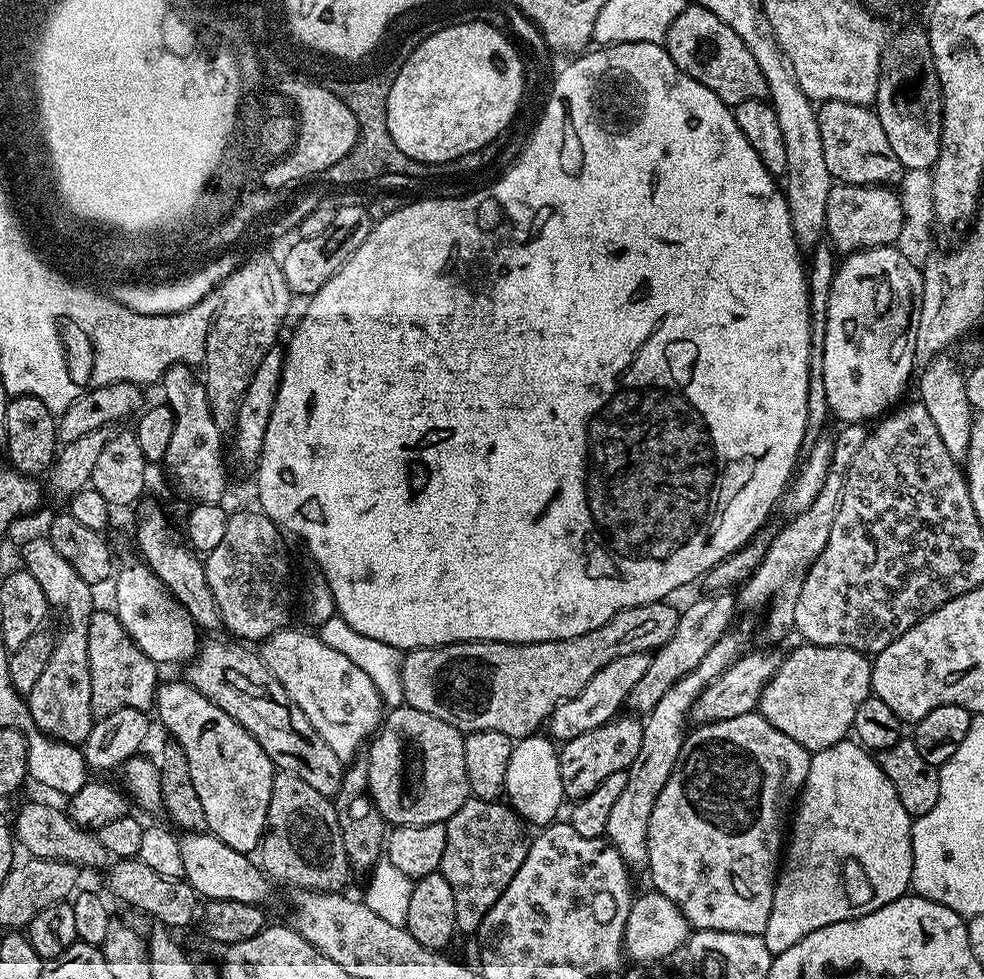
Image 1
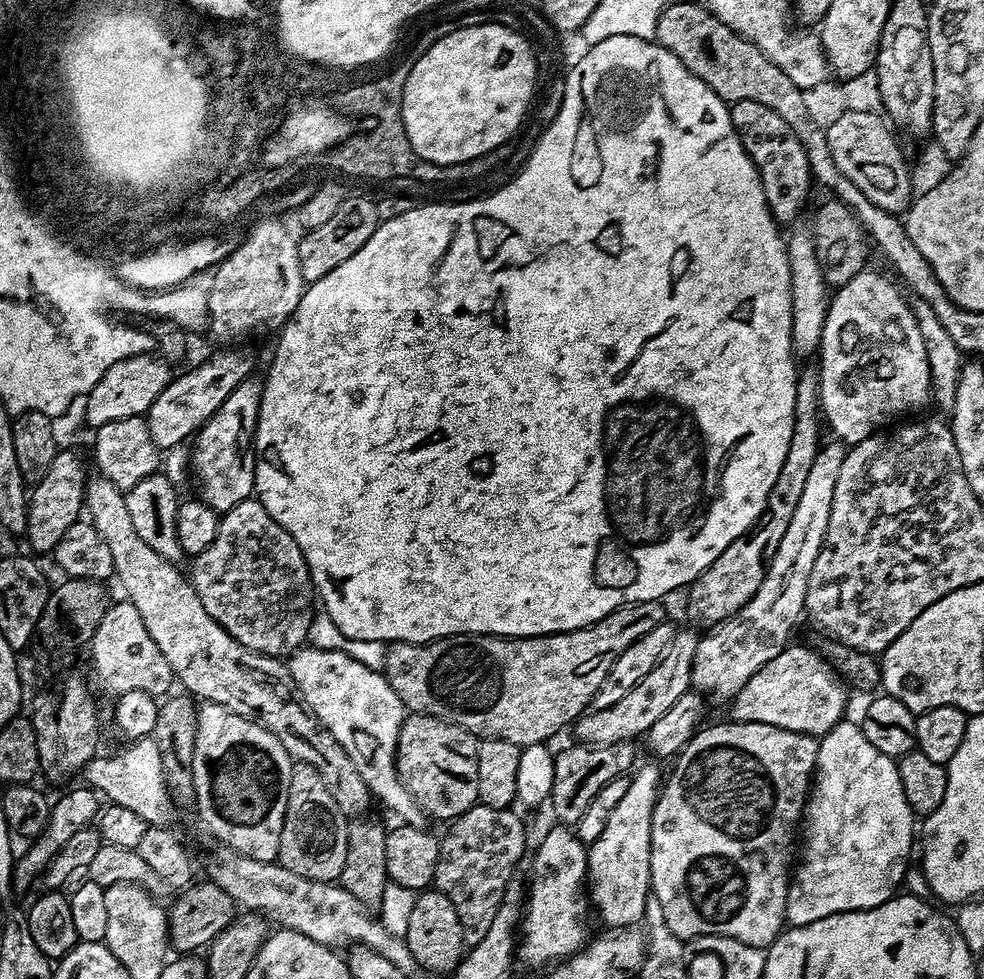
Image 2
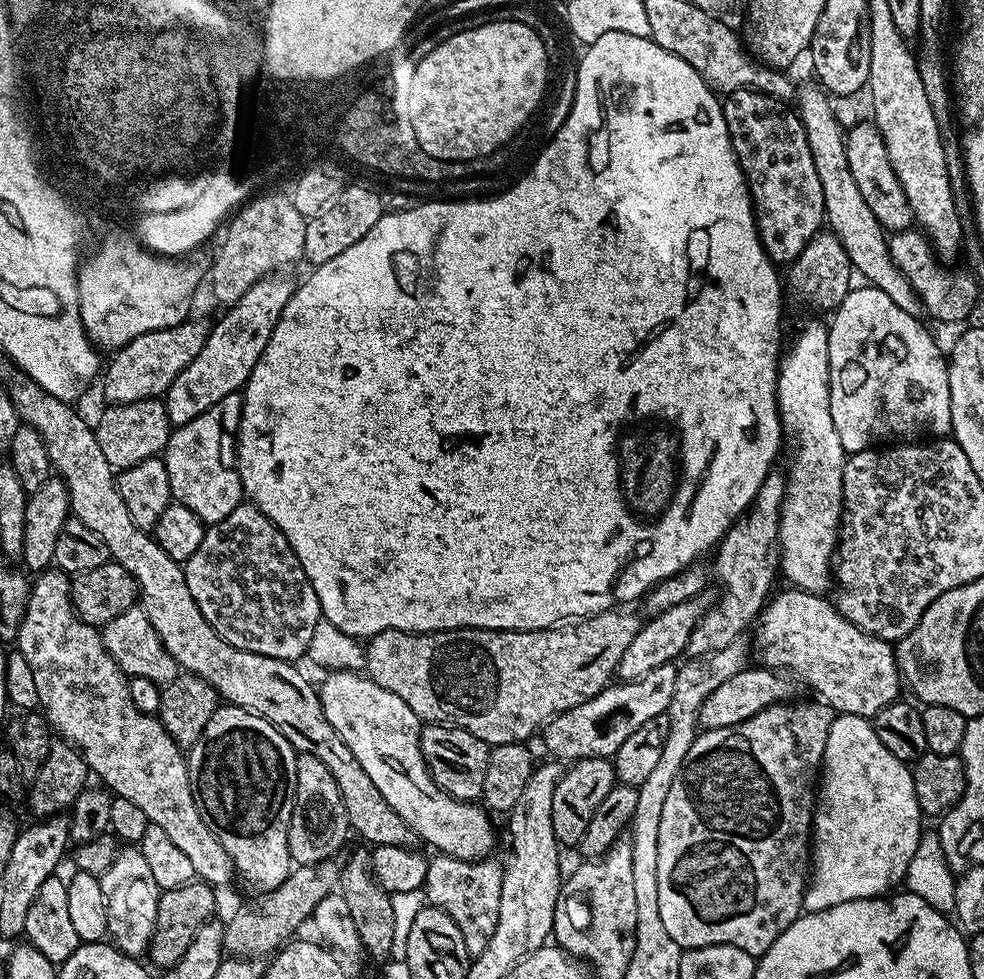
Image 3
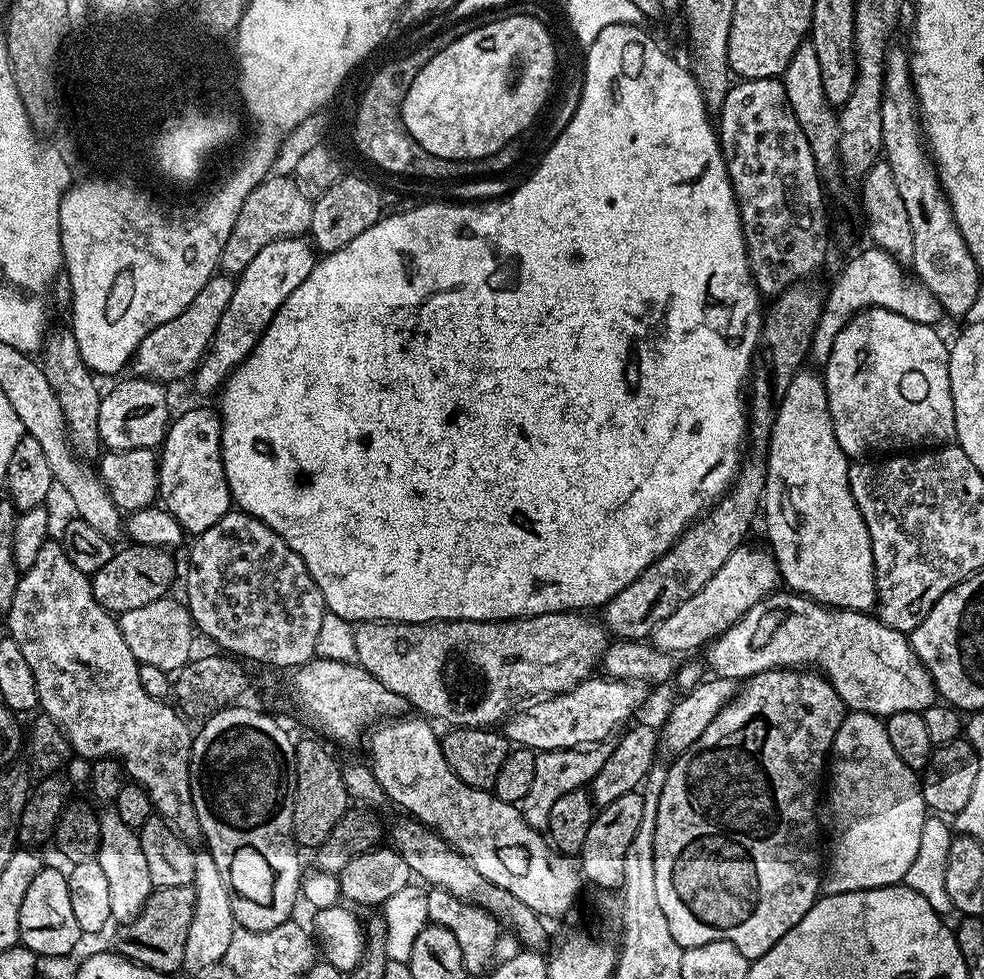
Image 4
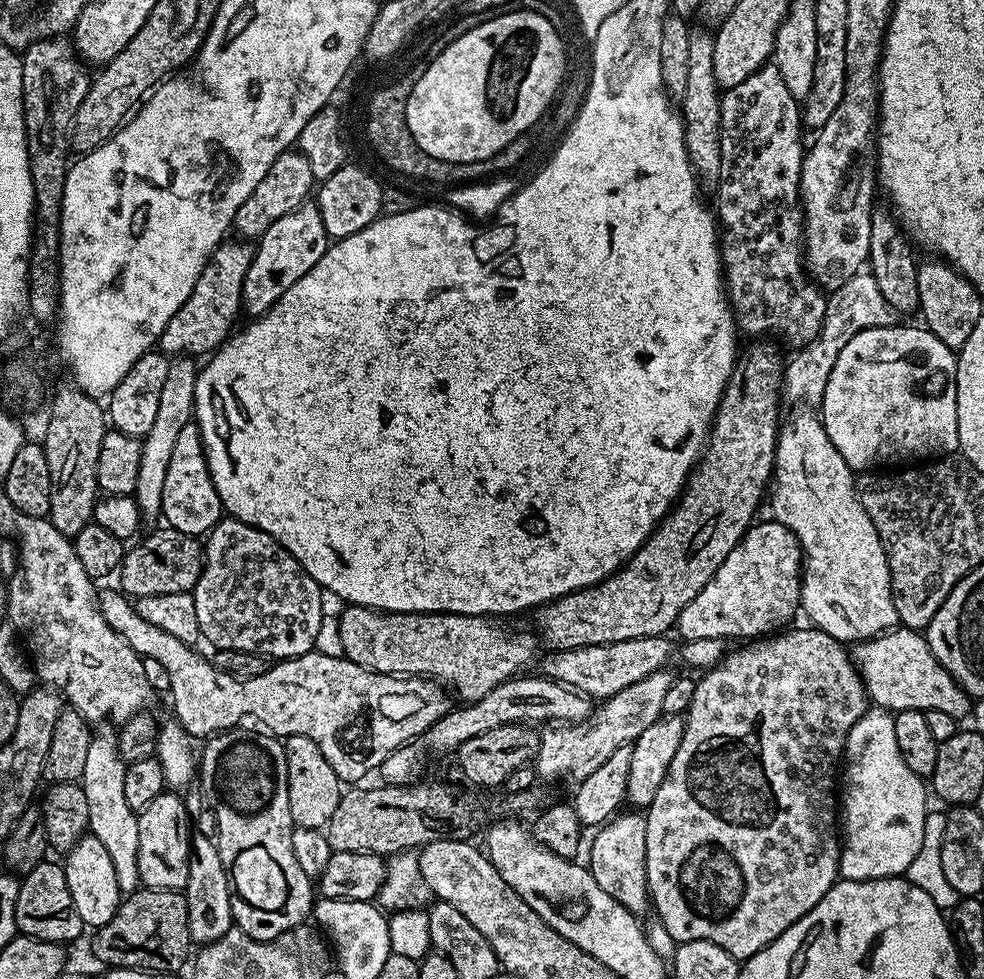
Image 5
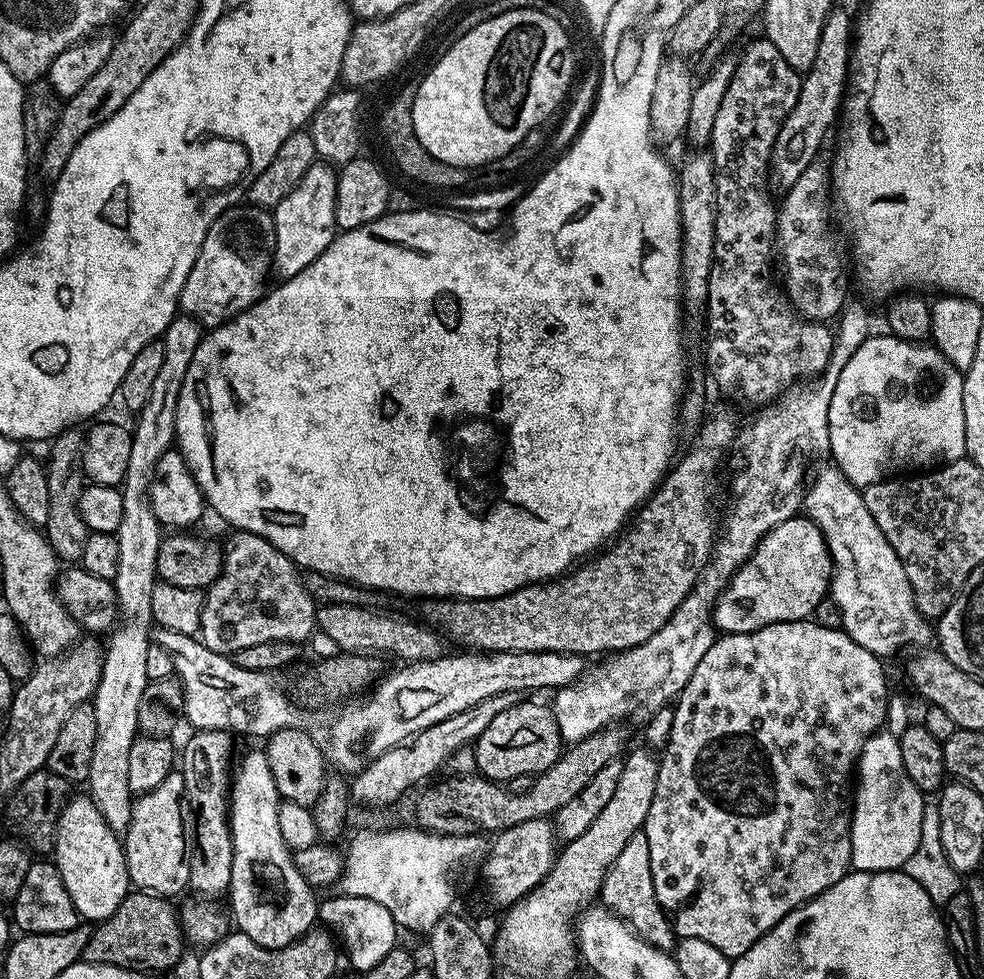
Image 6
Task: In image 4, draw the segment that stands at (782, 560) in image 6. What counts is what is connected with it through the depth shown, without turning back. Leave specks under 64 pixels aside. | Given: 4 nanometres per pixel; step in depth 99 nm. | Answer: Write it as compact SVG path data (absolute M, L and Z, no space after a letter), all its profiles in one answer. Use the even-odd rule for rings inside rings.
M741 546L722 562L718 574L694 594L694 598L686 598L666 622L662 622L652 631L650 643L659 652L692 652L695 648L703 649L705 645L721 636L727 628L734 626L762 597L777 591L781 583L780 570L776 566L776 558L771 551L760 548Z

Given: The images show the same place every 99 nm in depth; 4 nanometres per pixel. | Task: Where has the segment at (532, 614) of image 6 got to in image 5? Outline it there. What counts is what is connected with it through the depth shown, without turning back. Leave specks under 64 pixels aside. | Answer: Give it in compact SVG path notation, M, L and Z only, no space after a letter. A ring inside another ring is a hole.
M768 338L757 339L745 352L743 349L739 353L716 415L712 418L706 447L672 511L653 528L647 542L623 568L619 568L613 576L607 576L601 584L571 592L568 596L551 600L549 604L541 604L535 609L535 631L543 643L545 640L549 644L549 649L585 648L626 642L630 638L665 635L669 631L667 628L671 629L675 625L684 607L704 589L710 578L714 578L718 566L726 562L726 554L730 554L730 550L734 550L736 543L748 533L757 519L756 511L760 503L763 500L765 503L774 476L776 438L781 423L780 404L786 360L780 357L781 345L771 344L770 341Z

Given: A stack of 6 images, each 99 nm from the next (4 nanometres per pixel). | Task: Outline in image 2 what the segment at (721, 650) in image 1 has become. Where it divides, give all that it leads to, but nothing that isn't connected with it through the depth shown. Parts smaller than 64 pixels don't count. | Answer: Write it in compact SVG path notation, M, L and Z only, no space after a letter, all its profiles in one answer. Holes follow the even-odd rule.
M640 762L628 776L628 781L630 786L614 806L602 834L598 834L593 844L587 845L590 900L596 903L596 912L608 923L609 929L639 925L652 890L652 811L662 787L662 772L660 776L660 768L656 764Z

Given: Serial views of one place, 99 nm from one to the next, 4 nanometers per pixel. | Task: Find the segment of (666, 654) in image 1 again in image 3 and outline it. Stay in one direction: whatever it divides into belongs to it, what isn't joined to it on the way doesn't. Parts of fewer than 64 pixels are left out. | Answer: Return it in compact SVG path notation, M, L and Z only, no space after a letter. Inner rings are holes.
M675 663L663 664L658 666L658 670L650 670L650 674L636 680L609 683L607 688L594 694L594 698L549 720L542 732L544 744L552 755L549 757L560 762L575 762L615 756L618 746L622 746L622 742L626 742L626 738L630 738L638 726L660 720L667 713L670 698L674 698L676 670Z

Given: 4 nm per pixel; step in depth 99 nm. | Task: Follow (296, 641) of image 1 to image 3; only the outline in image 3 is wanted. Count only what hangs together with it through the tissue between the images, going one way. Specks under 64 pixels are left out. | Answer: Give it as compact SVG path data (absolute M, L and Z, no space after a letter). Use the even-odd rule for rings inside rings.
M328 672L325 680L318 684L320 700L324 703L324 713L334 726L336 733L350 746L350 754L358 758L362 770L370 774L370 782L378 786L378 794L390 802L390 806L410 827L416 831L421 841L425 840L437 853L453 856L459 860L483 860L493 855L492 847L496 844L496 832L492 829L493 817L479 803L457 800L449 792L445 792L428 773L428 764L420 749L420 730L422 722L398 698L398 694L390 694L390 690L382 690L367 675L360 672Z

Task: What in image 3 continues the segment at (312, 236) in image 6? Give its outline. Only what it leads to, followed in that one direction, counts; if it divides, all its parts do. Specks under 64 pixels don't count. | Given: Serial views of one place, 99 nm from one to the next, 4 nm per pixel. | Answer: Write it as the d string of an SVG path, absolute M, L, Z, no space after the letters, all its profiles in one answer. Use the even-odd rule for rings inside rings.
M269 274L262 277L238 302L227 305L224 317L208 329L208 337L198 350L198 358L174 378L162 399L166 406L168 420L173 424L185 424L190 418L198 418L214 402L222 402L226 394L234 394L243 389L250 378L254 366L258 366L258 358L266 350L270 342L270 334L274 334L274 326L278 326L278 318L282 310L286 310L286 302L290 302L294 284L284 277L284 274Z

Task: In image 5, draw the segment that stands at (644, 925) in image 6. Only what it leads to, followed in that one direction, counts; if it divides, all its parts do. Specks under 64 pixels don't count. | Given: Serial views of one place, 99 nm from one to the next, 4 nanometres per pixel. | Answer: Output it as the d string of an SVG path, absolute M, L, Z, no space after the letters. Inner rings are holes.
M636 810L617 814L595 833L592 840L592 853L586 859L594 882L614 898L622 902L626 910L637 914L649 911L648 879L646 878L646 822L647 815Z

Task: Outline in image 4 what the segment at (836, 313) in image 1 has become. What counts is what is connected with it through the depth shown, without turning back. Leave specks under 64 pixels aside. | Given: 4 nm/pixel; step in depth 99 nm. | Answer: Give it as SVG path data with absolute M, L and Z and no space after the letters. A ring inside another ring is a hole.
M866 308L863 312L853 316L850 323L838 334L834 342L831 354L828 355L828 363L822 372L824 389L828 395L828 409L832 415L834 434L838 438L838 446L849 458L868 458L875 448L884 448L887 444L893 444L895 451L900 454L909 450L935 450L941 446L948 446L956 439L956 419L954 418L954 398L950 394L950 374L948 373L949 345L944 344L942 337L936 333L937 329L930 324L910 322L910 318L902 318L902 314L894 314L885 308Z

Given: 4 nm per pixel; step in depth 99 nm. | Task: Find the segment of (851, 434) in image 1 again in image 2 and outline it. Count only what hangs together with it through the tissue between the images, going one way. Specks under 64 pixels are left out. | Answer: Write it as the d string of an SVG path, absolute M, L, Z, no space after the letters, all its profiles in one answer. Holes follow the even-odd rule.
M837 440L821 445L811 463L790 526L774 553L758 592L728 620L715 625L709 636L700 636L692 667L692 688L695 691L731 698L755 672L770 662L770 658L778 658L778 654L789 647L792 631L800 616L802 620L805 615L806 582L810 582L810 570L814 570L814 561L826 538L834 502L834 485L838 483L838 470L842 470L847 449L843 441Z

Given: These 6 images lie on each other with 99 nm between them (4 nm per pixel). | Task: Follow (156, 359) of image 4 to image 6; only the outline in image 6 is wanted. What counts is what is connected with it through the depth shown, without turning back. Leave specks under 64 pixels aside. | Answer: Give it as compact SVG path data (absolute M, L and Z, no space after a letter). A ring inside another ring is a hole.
M247 202L233 204L231 208L227 208L206 230L202 250L198 250L198 258L190 274L186 274L186 286L182 286L179 311L185 316L193 316L204 330L222 326L224 321L234 319L239 312L245 312L251 304L265 295L264 283L272 272L275 242L276 217L269 209Z

